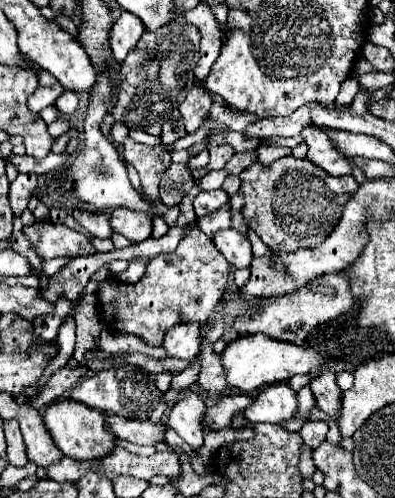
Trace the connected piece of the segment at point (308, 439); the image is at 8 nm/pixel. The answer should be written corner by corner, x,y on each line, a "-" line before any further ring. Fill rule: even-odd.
307,420
299,434
301,434
305,446
309,446
311,450
315,450
315,448
319,448
319,444
325,442
327,430
329,430
327,422
311,422
311,420

